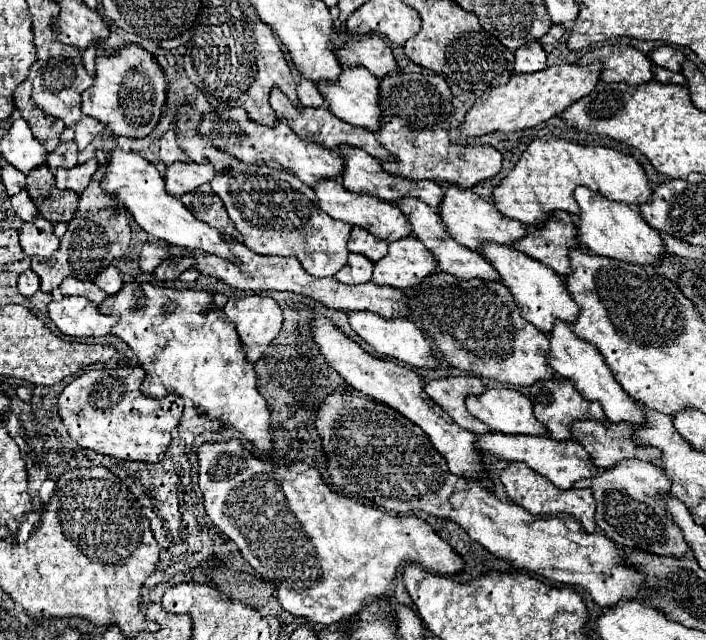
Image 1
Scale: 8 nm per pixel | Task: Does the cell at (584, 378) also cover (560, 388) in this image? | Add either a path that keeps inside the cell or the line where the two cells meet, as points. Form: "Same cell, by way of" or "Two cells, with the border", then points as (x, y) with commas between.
Two cells, with the border (558, 377), (571, 381), (574, 387), (587, 400), (600, 402), (608, 422)

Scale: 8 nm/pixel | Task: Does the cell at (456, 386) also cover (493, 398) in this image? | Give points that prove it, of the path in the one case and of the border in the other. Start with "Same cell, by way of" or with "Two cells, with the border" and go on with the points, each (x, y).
Two cells, with the border (487, 389), (482, 396), (467, 398), (466, 405), (468, 411), (476, 419), (486, 423), (490, 428), (490, 432)

